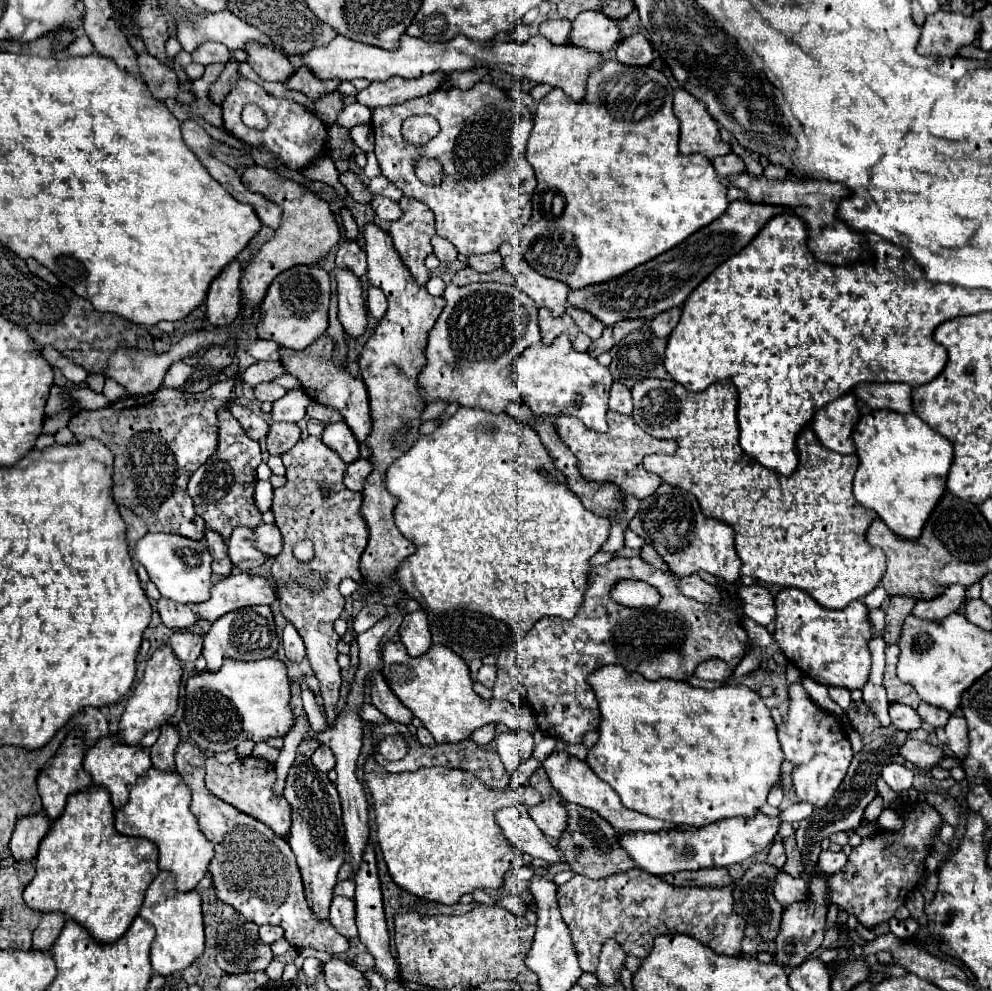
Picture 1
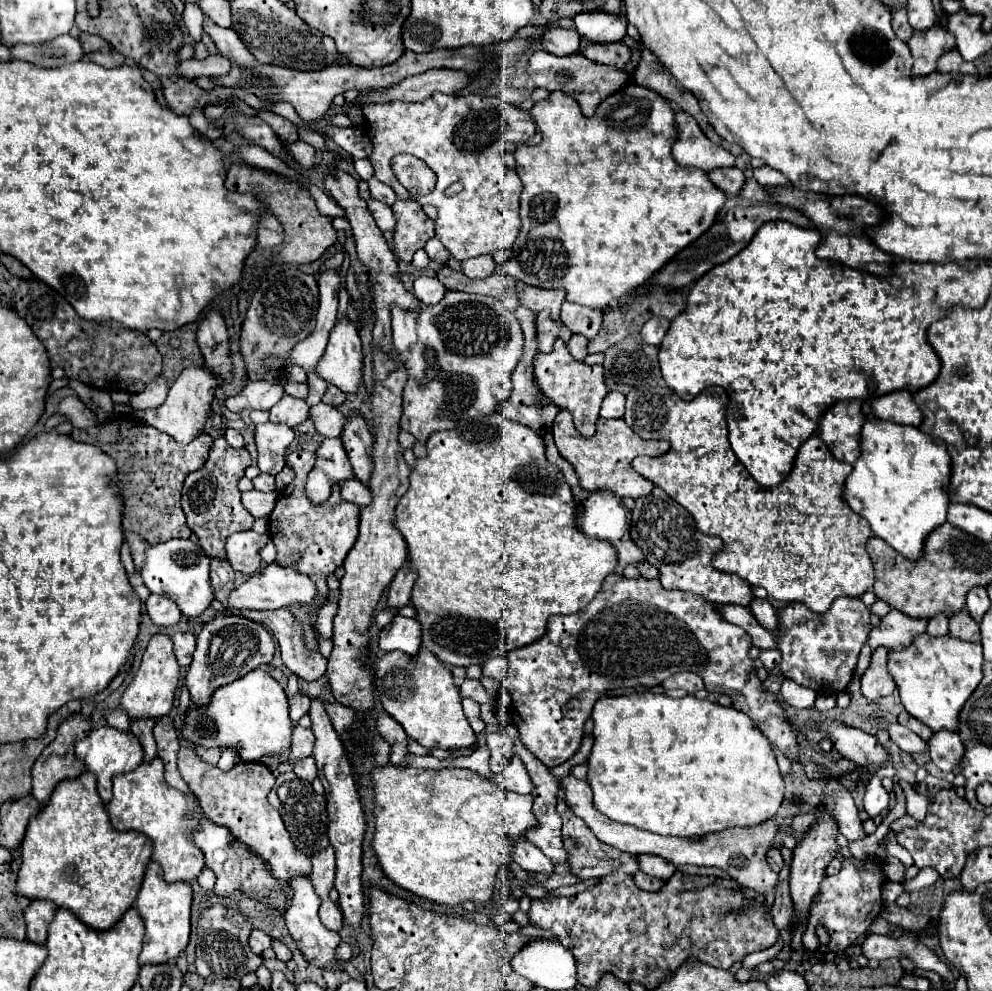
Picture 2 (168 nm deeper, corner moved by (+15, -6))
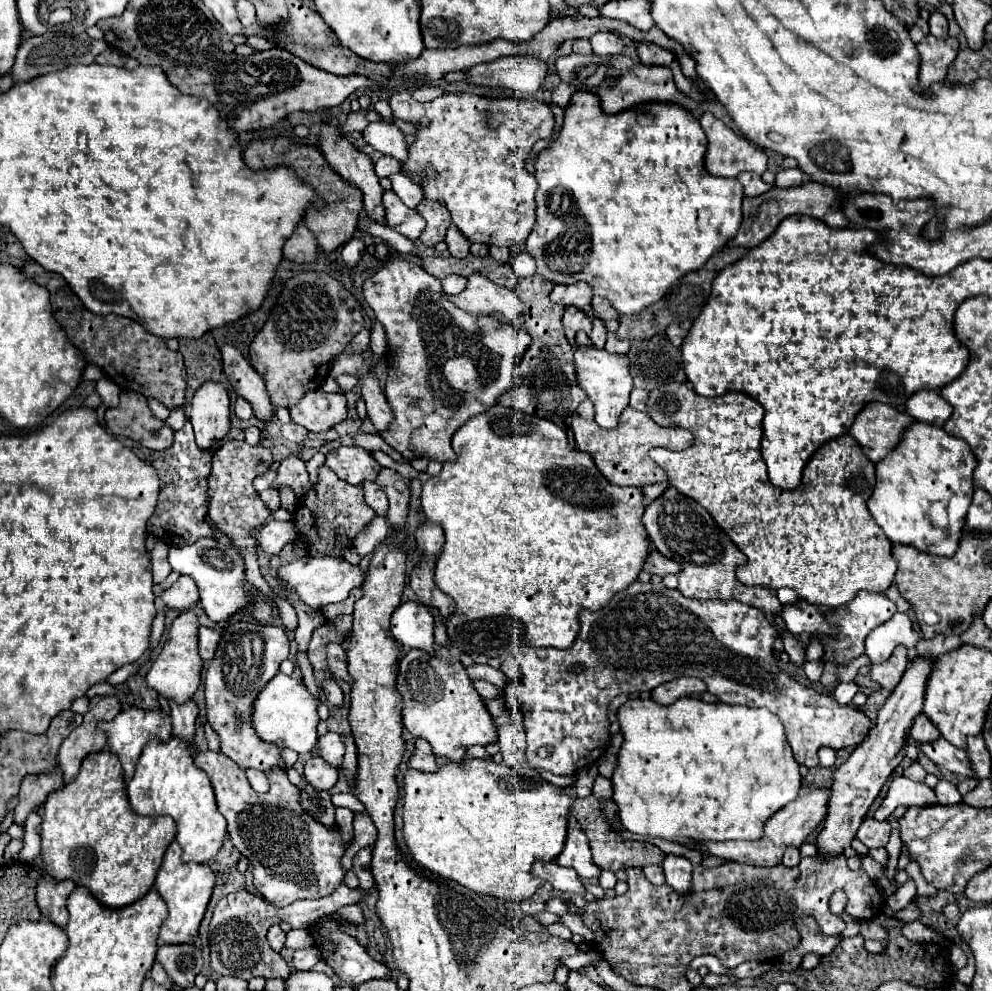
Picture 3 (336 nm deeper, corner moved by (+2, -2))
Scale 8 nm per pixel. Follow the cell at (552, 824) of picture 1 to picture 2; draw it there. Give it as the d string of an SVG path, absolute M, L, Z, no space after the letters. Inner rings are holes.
M516 738L514 748L516 748L516 754L522 758L522 762L526 764L528 774L530 774L530 778L532 778L532 782L534 782L532 796L534 796L534 816L536 816L536 820L538 820L538 826L536 826L536 828L530 828L530 830L526 832L526 840L532 842L536 848L540 848L540 852L542 852L544 856L548 856L552 862L566 862L566 860L568 860L568 854L564 854L564 844L562 844L562 818L560 818L560 814L556 812L558 800L554 798L556 792L558 792L558 788L560 788L560 778L552 776L550 770L544 768L544 766L534 758L534 754L530 754L530 752L524 748L524 744L520 742L520 738Z

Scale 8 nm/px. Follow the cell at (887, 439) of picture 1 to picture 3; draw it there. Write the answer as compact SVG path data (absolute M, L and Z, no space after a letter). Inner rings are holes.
M913 422L901 434L897 446L875 464L877 484L867 500L867 508L893 544L907 544L933 556L953 556L959 546L965 528L965 514L975 490L975 466L975 456L965 440L947 434L939 426ZM937 500L949 500L947 528L939 528L929 520L927 510Z

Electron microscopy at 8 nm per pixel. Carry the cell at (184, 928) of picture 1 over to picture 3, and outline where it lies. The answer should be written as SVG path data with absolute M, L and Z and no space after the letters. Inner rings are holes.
M171 842L171 846L165 852L163 866L159 868L157 880L155 880L155 890L159 892L159 896L165 900L169 908L169 916L159 930L161 944L189 944L197 936L213 886L215 886L213 870L207 864L197 866L197 864L181 862L181 846L177 846L177 842Z

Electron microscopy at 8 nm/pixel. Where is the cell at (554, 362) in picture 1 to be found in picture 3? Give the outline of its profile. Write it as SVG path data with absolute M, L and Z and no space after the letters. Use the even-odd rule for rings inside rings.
M579 332L575 336L575 344L577 344L577 350L573 354L573 362L575 362L577 384L587 392L587 398L595 406L595 422L601 428L613 428L617 426L623 408L627 408L629 392L633 388L633 380L629 374L629 360L627 356L621 356L621 354L609 354L605 350L597 350L589 342L589 336L585 332Z

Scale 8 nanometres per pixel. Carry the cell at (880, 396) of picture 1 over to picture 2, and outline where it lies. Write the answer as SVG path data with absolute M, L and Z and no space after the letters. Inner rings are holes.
M904 390L890 392L882 398L876 398L872 402L872 410L880 420L892 420L910 426L920 426L922 422L922 410L916 406L912 394Z

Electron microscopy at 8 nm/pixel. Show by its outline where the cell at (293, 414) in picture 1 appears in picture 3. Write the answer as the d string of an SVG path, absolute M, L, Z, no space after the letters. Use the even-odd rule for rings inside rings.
M317 388L307 392L289 412L295 424L311 432L323 432L347 418L347 404L343 394L327 394Z

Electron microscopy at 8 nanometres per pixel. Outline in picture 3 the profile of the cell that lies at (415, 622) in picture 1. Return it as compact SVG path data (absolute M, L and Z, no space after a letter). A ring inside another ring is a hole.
M403 602L393 612L391 634L405 648L433 652L433 616L419 602Z

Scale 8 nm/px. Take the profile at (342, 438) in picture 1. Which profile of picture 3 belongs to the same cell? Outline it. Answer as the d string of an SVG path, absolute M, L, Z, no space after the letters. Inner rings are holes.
M339 446L339 448L331 450L331 452L327 454L325 464L327 464L343 482L355 484L355 486L357 486L357 484L363 484L365 480L375 480L377 474L379 474L379 470L381 470L381 466L377 464L377 460L375 460L367 450L363 450L363 448L359 448L359 446Z

